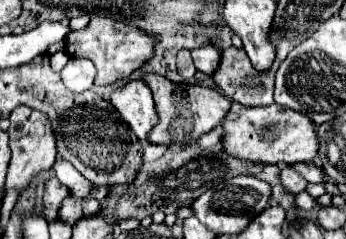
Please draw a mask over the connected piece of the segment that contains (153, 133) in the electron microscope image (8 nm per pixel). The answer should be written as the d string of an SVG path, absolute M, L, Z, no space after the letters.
M146 72L144 82L152 90L156 112L160 118L158 124L148 134L148 142L152 144L164 144L164 146L194 144L200 136L216 128L230 108L230 100L216 88L206 88L198 84L176 84L166 76L160 76L154 72Z

